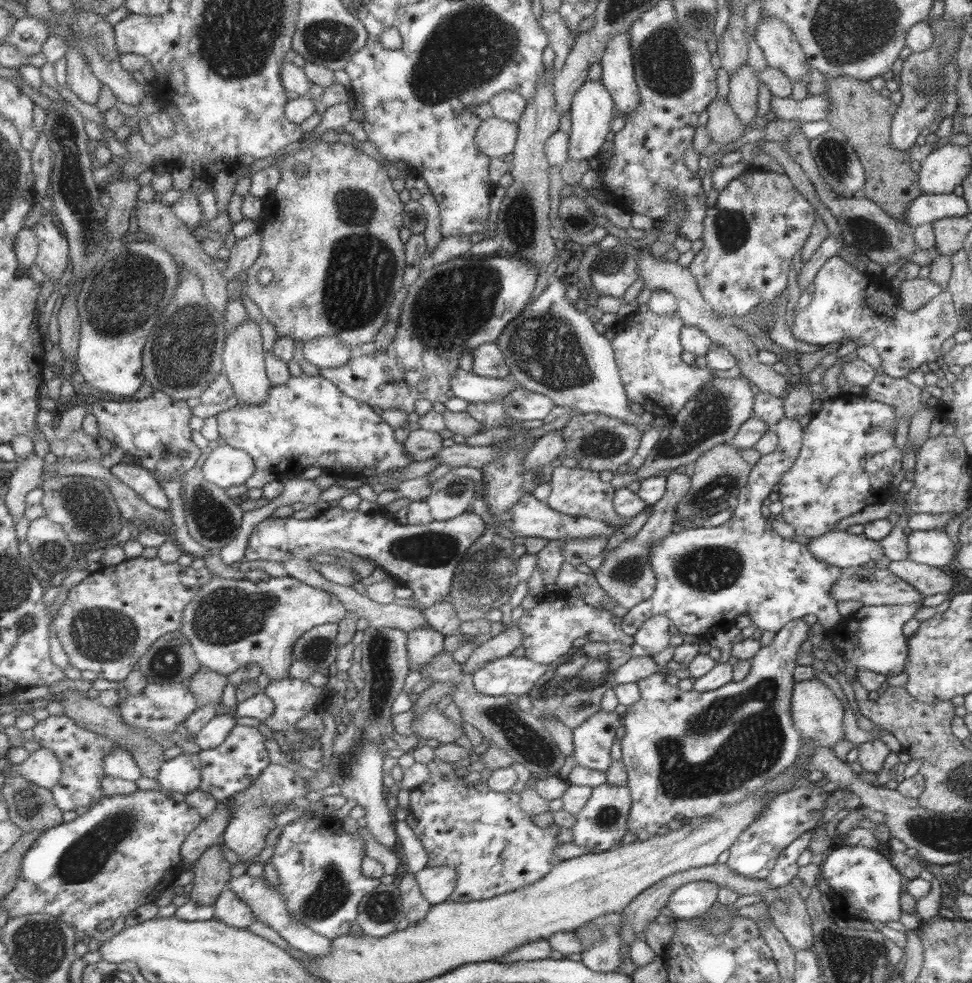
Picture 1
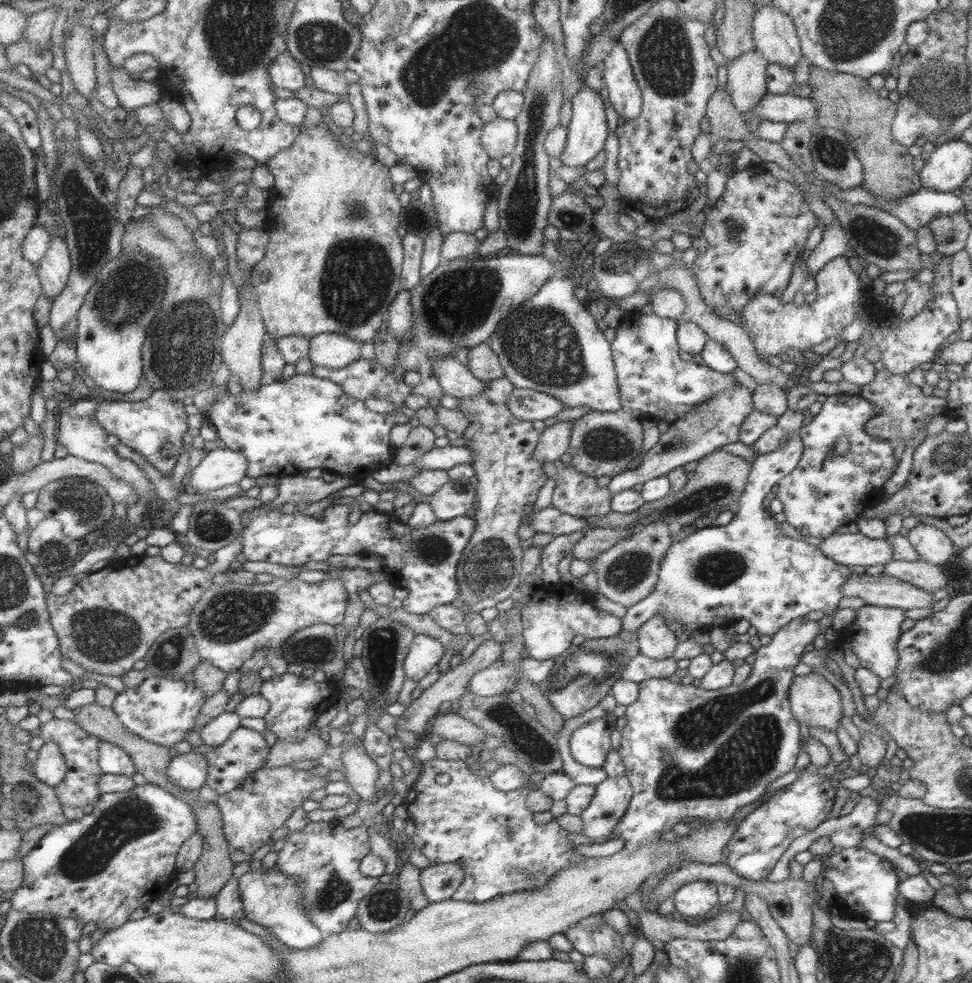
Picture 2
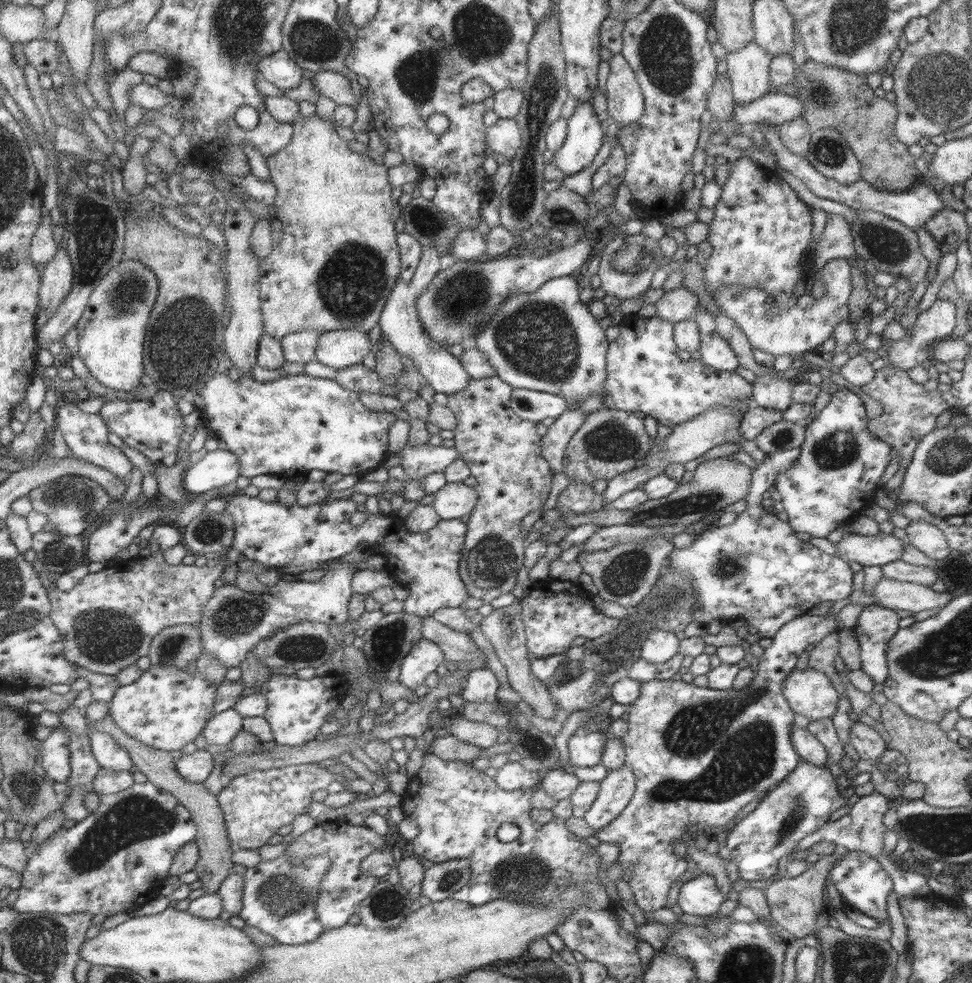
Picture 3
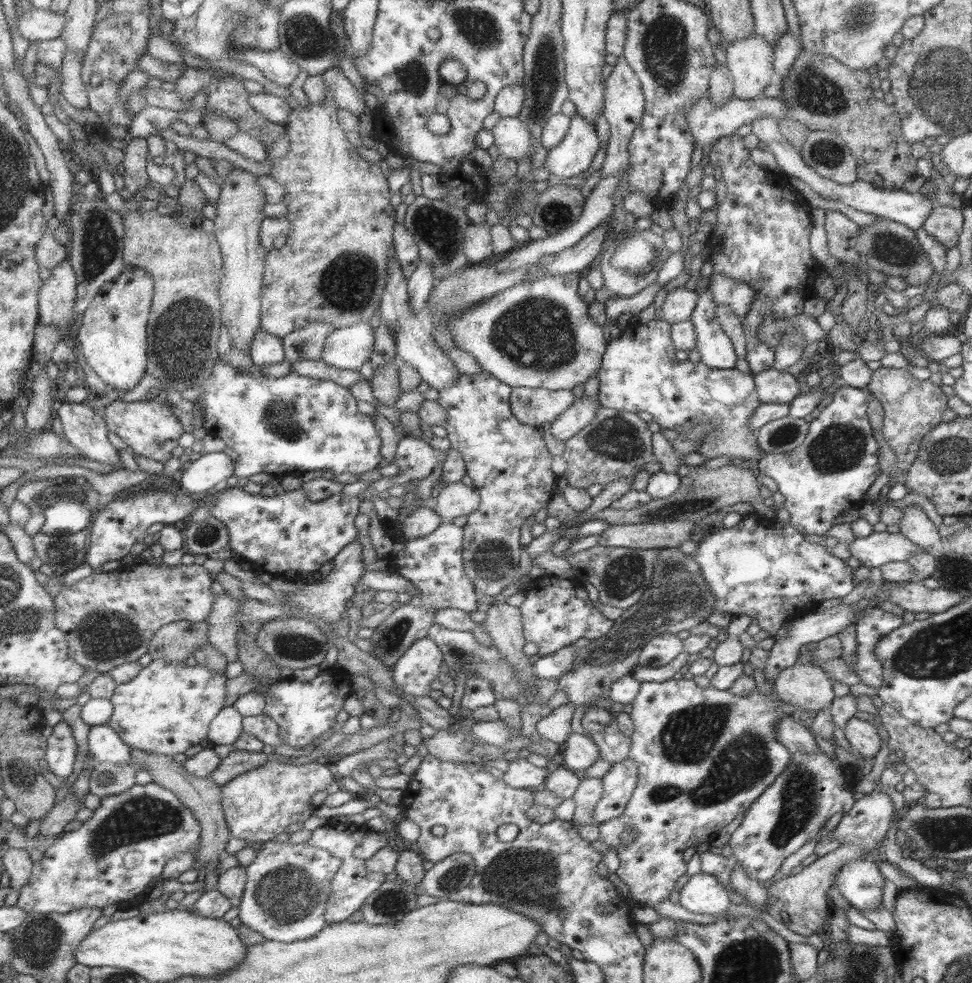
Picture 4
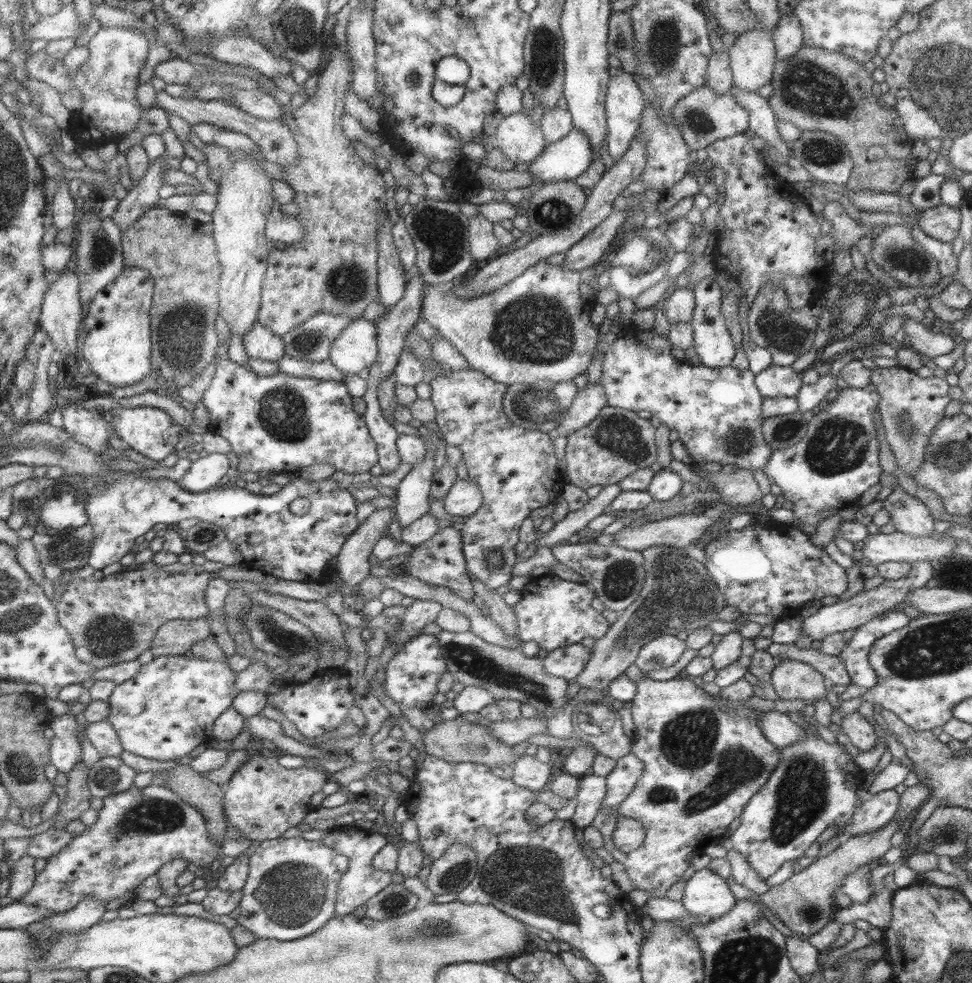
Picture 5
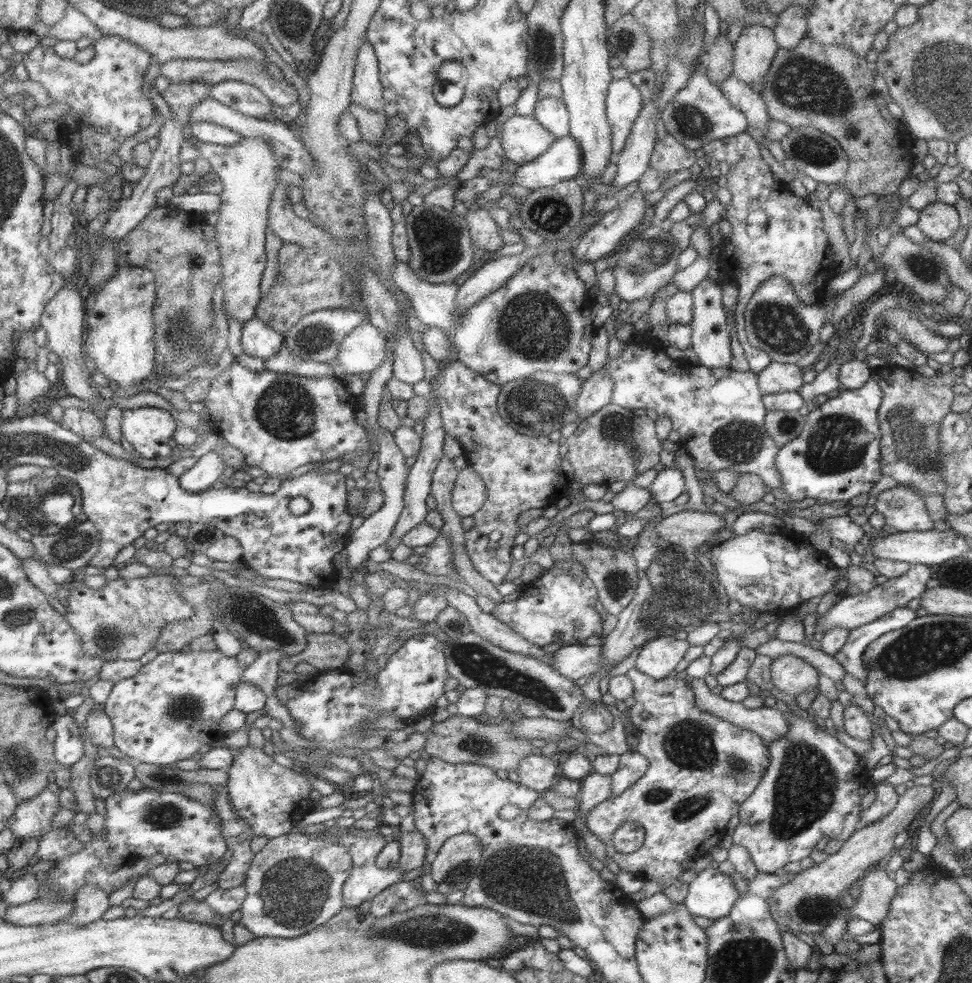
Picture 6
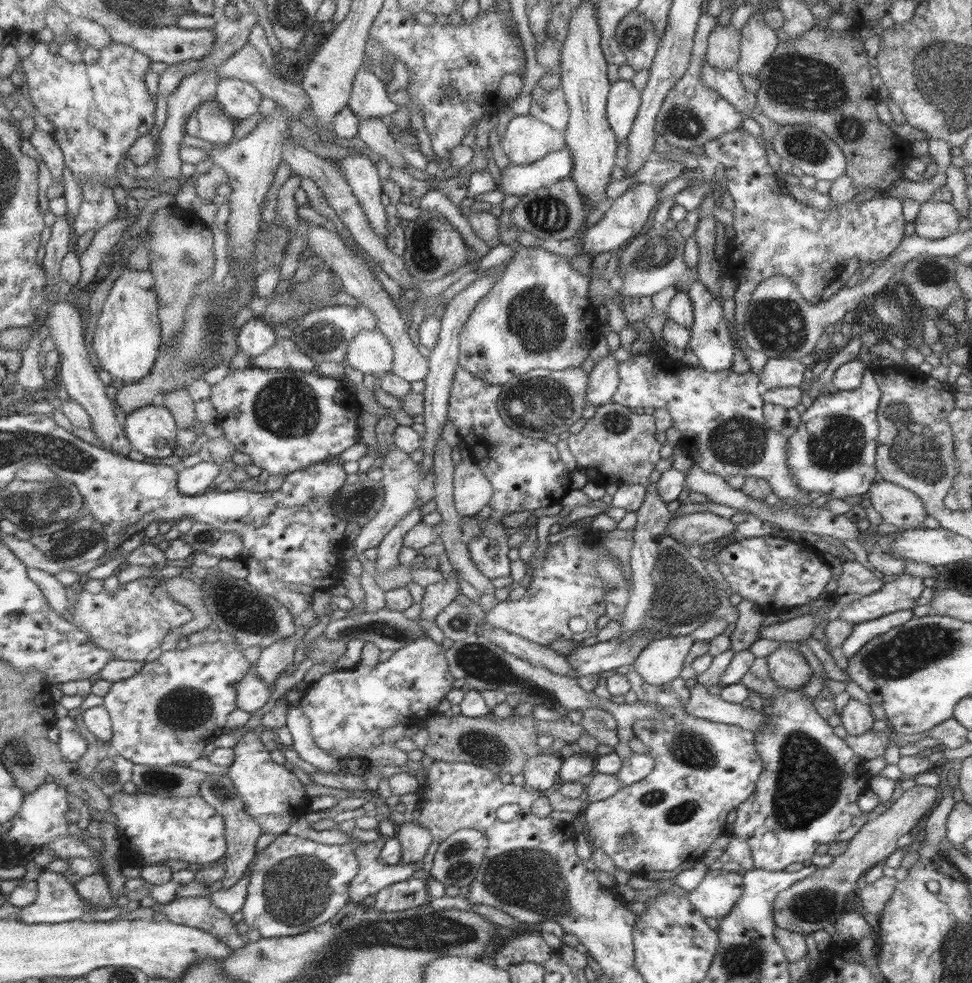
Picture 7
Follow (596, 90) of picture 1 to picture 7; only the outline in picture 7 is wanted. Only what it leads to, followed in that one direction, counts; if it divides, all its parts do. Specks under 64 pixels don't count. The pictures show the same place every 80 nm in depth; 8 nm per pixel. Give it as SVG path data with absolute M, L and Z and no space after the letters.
M564 146L546 154L541 160L527 165L509 163L500 170L496 188L506 195L524 195L539 188L547 188L571 172L571 155Z

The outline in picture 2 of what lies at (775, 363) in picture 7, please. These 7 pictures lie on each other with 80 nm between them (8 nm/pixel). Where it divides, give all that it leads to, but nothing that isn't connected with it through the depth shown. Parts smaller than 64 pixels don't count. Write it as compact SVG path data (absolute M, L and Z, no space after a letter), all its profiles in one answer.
M757 383L752 392L752 406L761 414L777 418L787 409L787 389L773 383Z

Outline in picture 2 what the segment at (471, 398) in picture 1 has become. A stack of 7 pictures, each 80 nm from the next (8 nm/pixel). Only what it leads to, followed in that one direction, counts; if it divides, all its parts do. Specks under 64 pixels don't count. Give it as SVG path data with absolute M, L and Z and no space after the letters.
M439 357L430 366L437 377L443 395L457 398L471 398L477 396L484 387L483 380L477 380L471 371L455 357Z

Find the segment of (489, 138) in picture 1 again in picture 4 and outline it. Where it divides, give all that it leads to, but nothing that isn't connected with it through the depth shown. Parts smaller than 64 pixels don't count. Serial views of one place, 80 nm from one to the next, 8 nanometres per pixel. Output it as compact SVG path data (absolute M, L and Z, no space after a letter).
M500 117L490 130L499 155L519 160L532 148L531 133L519 117Z

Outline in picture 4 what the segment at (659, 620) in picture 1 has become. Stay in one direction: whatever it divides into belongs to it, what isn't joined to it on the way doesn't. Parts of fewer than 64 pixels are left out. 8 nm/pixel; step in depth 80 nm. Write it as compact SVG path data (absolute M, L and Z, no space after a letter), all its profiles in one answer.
M657 634L650 638L640 650L638 666L665 666L682 651L683 645L674 634Z

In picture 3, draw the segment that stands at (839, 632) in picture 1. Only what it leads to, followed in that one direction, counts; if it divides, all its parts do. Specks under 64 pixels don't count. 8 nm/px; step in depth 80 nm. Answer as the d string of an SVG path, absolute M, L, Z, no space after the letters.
M865 605L851 628L860 650L860 669L873 684L882 683L887 676L884 648L887 639L898 629L899 619L895 610L879 605Z

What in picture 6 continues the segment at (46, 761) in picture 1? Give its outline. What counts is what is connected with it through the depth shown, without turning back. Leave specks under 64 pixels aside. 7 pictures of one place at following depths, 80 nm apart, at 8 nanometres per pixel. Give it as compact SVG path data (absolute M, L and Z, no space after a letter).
M71 712L57 716L52 728L56 731L55 758L63 766L75 765L84 756L80 732Z

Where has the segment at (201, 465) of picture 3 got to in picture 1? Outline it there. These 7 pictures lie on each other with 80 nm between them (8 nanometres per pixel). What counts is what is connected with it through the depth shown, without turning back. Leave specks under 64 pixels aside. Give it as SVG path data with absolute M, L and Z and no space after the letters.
M229 445L212 448L200 467L202 477L219 488L244 484L254 471L251 457L242 450Z

